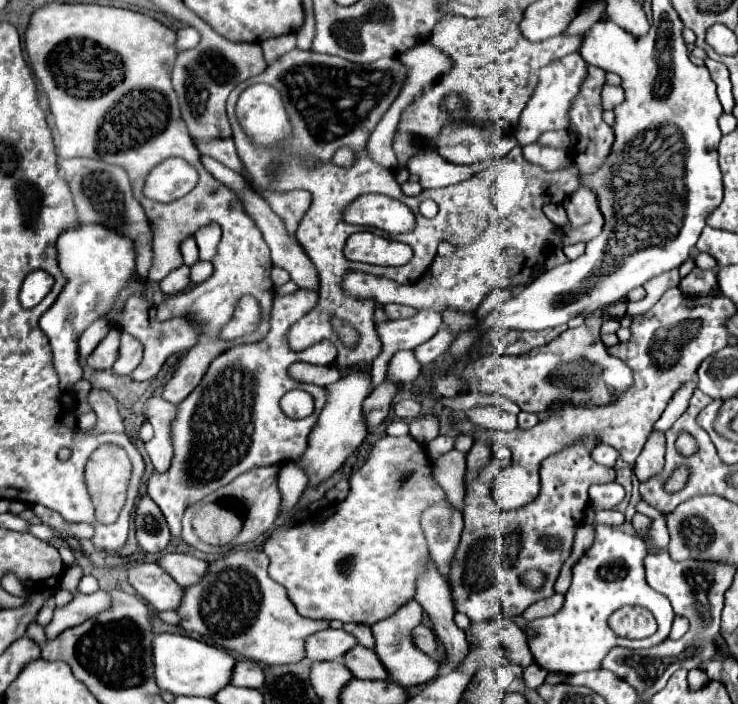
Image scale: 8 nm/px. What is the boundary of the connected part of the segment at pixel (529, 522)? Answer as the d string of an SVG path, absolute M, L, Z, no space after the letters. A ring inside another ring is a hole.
M584 435L562 451L546 457L540 463L540 493L532 503L526 503L514 511L502 511L492 499L492 483L496 473L506 465L492 457L474 479L466 481L464 495L464 525L470 525L468 549L464 555L460 545L450 561L450 589L454 609L468 615L470 621L488 621L496 615L518 617L522 611L550 595L554 595L554 581L560 573L564 557L572 547L572 533L582 523L584 509L588 505L588 487L594 483L614 481L614 469L592 461L592 449L598 445L596 435ZM542 539L556 539L556 547L546 547ZM530 569L544 571L546 581L540 589L532 589L522 581L522 575Z

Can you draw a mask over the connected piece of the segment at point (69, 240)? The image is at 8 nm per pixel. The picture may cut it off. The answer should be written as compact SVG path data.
M82 223L80 229L70 229L58 239L60 267L68 275L68 285L60 293L58 301L40 317L40 329L50 339L52 363L60 377L62 391L70 391L82 379L82 367L78 361L78 337L98 317L102 317L116 299L116 293L130 281L136 271L132 241L102 225Z

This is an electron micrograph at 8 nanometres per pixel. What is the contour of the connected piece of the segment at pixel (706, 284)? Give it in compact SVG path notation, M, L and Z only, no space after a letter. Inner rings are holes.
M692 269L682 281L680 281L680 291L684 295L694 295L694 297L706 297L716 293L716 273L710 269Z

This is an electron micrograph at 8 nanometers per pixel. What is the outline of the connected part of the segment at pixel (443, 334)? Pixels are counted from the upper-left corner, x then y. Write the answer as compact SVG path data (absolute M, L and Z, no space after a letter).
M440 329L440 331L438 331L434 337L430 337L426 343L418 345L418 347L414 349L414 355L416 355L418 363L420 363L422 367L426 367L426 365L430 365L432 361L436 361L438 357L442 357L442 355L448 351L448 347L450 347L452 341L454 341L454 335L452 335L450 331L446 331L446 329Z

